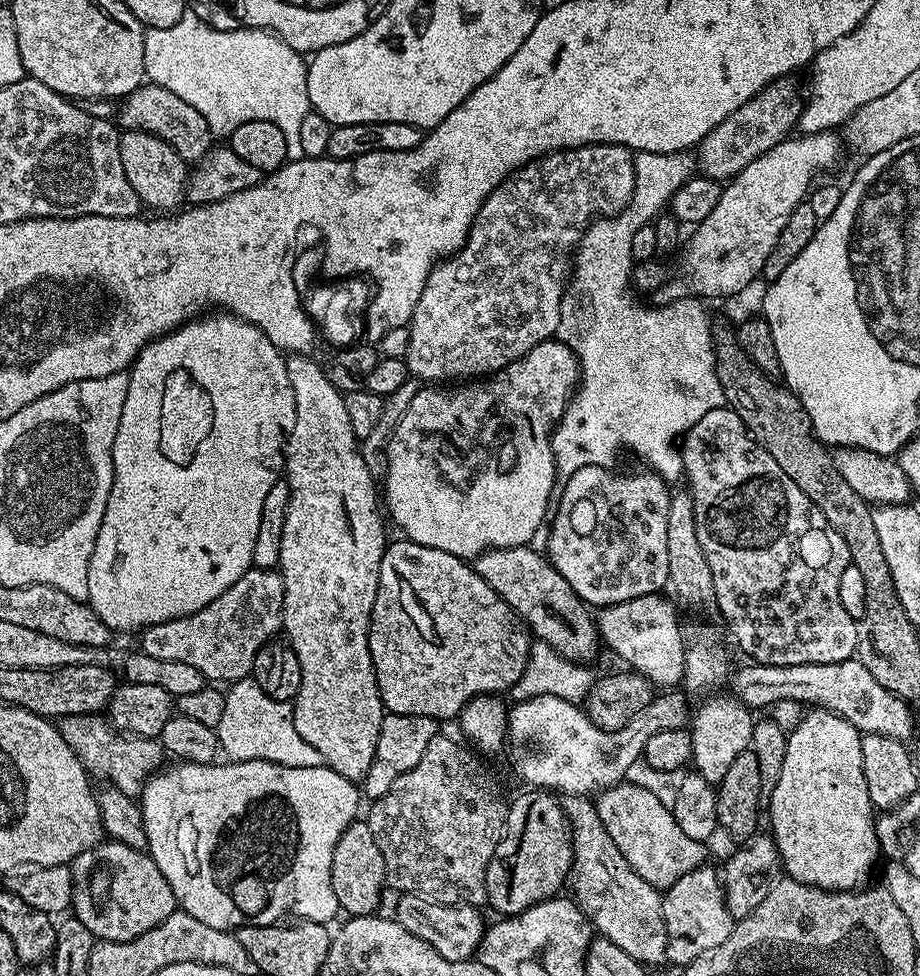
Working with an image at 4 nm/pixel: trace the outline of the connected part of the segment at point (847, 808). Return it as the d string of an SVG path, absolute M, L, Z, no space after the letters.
M813 707L805 711L800 717L795 728L787 733L786 759L782 761L782 774L778 778L778 786L774 786L774 794L766 802L766 820L772 823L770 834L776 842L776 848L779 850L780 863L783 871L798 882L806 882L810 886L818 886L832 891L851 891L857 888L863 888L869 883L868 875L872 872L872 867L876 864L876 859L881 859L880 843L876 833L876 816L870 802L870 790L866 790L866 774L862 774L862 742L860 741L862 733L846 718L838 714L828 712L824 708Z

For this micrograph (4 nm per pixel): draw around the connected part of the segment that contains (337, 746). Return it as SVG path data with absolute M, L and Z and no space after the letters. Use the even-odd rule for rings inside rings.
M292 354L286 359L286 374L290 374L290 382L294 390L294 430L288 432L288 439L284 445L283 475L290 490L290 502L286 506L286 526L282 526L282 554L278 571L284 583L284 619L282 632L287 643L291 644L294 654L300 663L302 682L298 686L298 694L292 704L294 730L302 734L306 742L314 746L321 754L323 763L342 774L350 781L356 782L364 777L366 770L370 770L370 762L374 760L374 746L378 742L378 730L384 721L386 709L380 691L376 685L374 662L370 658L370 646L364 648L364 469L366 462L362 458L358 447L358 438L354 434L354 426L350 426L350 417L346 415L344 393L330 382L327 371L312 361L308 354Z

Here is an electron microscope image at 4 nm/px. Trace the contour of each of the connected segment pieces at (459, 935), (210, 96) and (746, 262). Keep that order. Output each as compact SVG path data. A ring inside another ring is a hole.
M404 894L394 909L394 919L410 934L414 934L414 938L422 938L422 942L434 946L442 958L470 960L477 955L486 931L480 911L479 907L470 904L438 904L423 896Z
M191 10L185 11L184 17L174 22L174 26L149 28L144 33L144 75L151 83L178 94L182 102L190 102L190 106L206 118L206 126L217 137L231 137L232 132L247 120L274 122L274 126L286 134L288 160L305 159L301 127L302 118L306 118L310 111L307 73L305 57L271 31L262 28L214 28Z
M829 130L826 132L809 132L799 137L801 140L795 140L795 138L789 138L781 142L778 146L774 146L770 150L766 150L766 154L762 154L758 158L754 158L754 162L750 162L743 170L727 181L720 189L720 197L718 198L718 204L714 206L714 210L710 210L710 214L706 218L702 218L700 224L695 225L691 229L692 237L685 239L682 244L682 251L680 256L680 269L673 271L665 284L657 290L657 292L651 293L650 300L653 305L669 304L675 300L686 300L689 298L705 298L709 296L712 300L720 300L723 296L736 296L743 288L748 288L755 282L756 276L758 277L763 273L766 266L766 258L770 258L770 254L774 250L774 246L778 246L778 238L782 234L782 230L786 226L786 222L790 222L790 214L794 214L794 210L800 204L805 203L806 197L809 195L810 189L813 187L816 172L820 172L823 168L828 168L836 159L840 156L840 144L842 148L842 140L835 131Z

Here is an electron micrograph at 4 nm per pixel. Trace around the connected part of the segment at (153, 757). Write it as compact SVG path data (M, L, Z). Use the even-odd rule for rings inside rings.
M100 714L66 716L59 721L58 727L70 750L78 754L84 769L95 779L97 776L98 779L104 780L100 782L107 782L111 787L122 790L122 794L126 796L139 797L148 777L165 763L163 760L166 760L164 749L155 739L125 734L113 728Z

